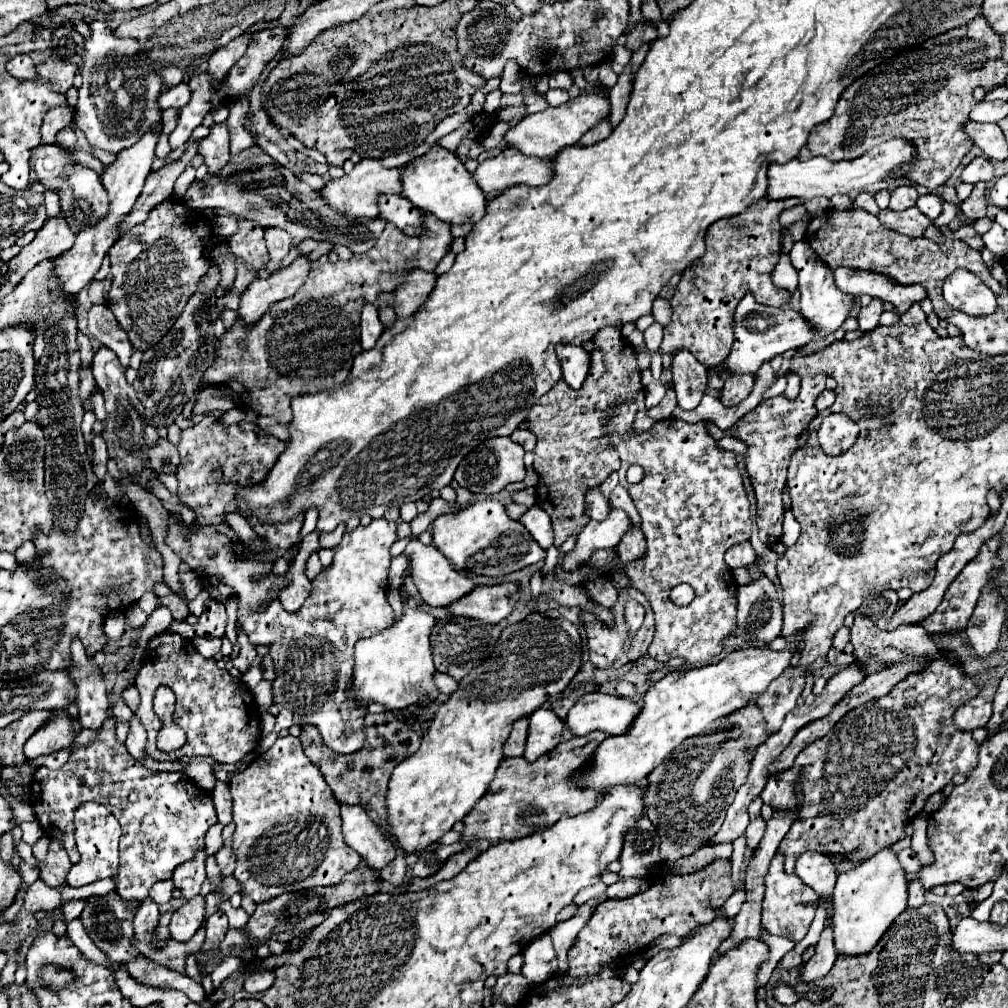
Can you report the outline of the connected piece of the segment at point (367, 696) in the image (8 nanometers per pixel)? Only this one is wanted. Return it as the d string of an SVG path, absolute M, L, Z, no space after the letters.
M420 598L404 600L402 616L398 622L386 630L360 640L356 644L356 666L354 666L354 684L350 692L358 702L378 702L388 710L404 710L412 704L418 704L420 698L430 696L432 700L440 694L434 684L434 662L430 650L430 632L436 626L436 618L422 610Z

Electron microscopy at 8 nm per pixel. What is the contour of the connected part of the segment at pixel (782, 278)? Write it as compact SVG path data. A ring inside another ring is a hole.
M780 254L780 260L778 260L776 268L772 270L772 280L778 288L784 288L788 292L796 292L798 272L794 272L794 266L790 264L790 258L786 254Z

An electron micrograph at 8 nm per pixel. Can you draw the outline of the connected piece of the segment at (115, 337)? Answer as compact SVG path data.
M92 306L88 312L88 332L92 338L100 340L106 348L110 348L112 352L116 352L122 368L128 370L128 362L130 356L134 352L126 332L122 332L122 328L118 328L118 322L114 320L114 314L110 312L110 308L106 306Z

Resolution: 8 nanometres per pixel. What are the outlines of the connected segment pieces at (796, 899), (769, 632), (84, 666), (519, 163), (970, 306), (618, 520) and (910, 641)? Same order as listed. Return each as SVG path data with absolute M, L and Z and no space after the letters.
M780 852L770 862L764 886L766 886L766 896L762 902L762 924L764 924L764 928L770 934L778 934L778 936L790 938L794 942L802 940L808 934L808 928L814 920L816 904L818 904L820 896L812 888L806 888L806 884L802 884L802 880L796 874L784 872L784 856Z
M760 576L752 584L738 588L738 636L726 644L728 650L738 650L744 646L766 648L770 640L774 640L782 630L782 606L776 596L776 586L766 576Z
M74 640L72 644L72 660L74 666L68 670L78 688L76 704L80 708L80 724L82 728L98 732L104 720L108 720L108 708L110 708L106 680L102 672L94 666L92 658L86 656L86 650L78 640Z
M516 148L500 152L496 158L484 160L474 172L474 180L488 194L496 190L508 190L516 184L544 186L552 180L552 158L524 156Z
M962 268L944 280L944 298L952 308L970 316L990 316L998 308L994 292L978 276Z
M612 510L610 516L602 522L592 520L584 532L580 532L580 536L576 538L576 550L566 554L564 558L564 570L566 572L576 572L580 568L580 564L584 564L594 550L608 550L608 548L616 548L622 540L622 536L630 530L632 520L624 510Z
M856 614L850 632L852 632L852 644L854 644L854 658L860 664L868 664L872 668L876 668L880 664L886 664L886 666L898 664L898 662L906 660L906 656L918 656L920 660L924 656L934 656L934 658L948 656L948 658L956 658L954 652L942 654L922 626L902 626L902 628L898 628L894 632L888 632L888 630L880 630L868 616Z

